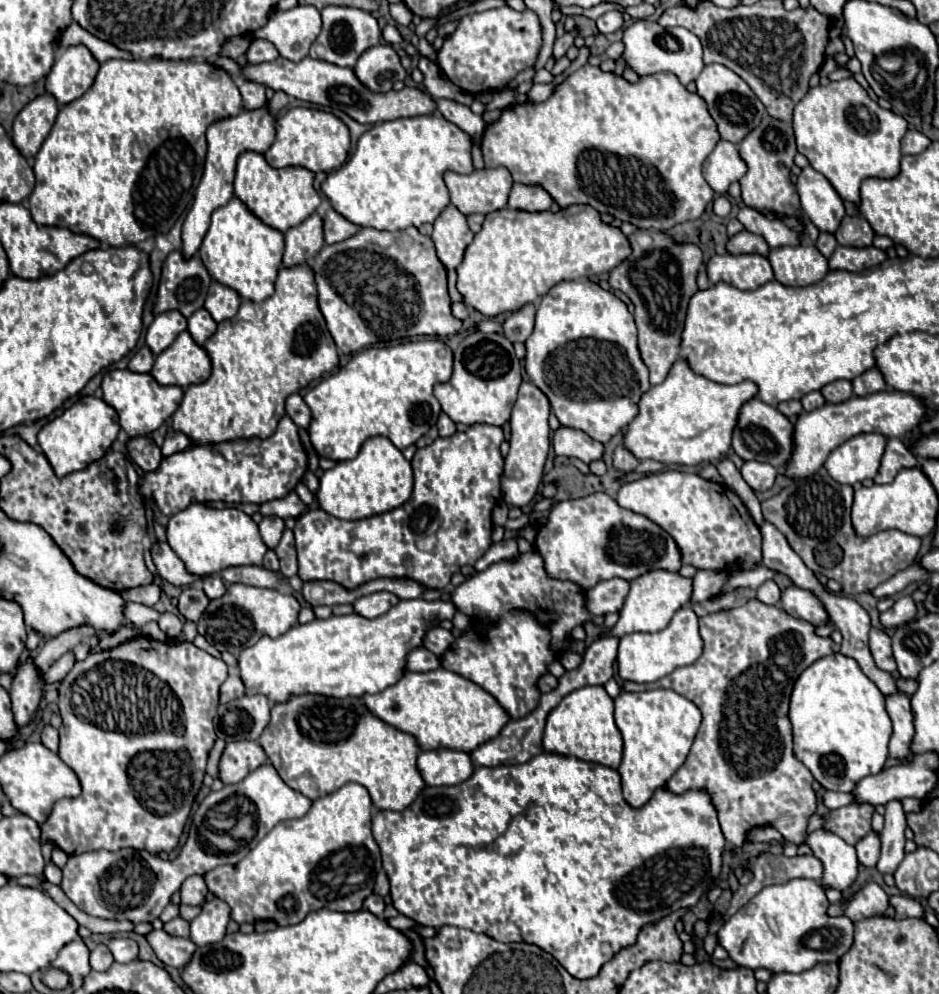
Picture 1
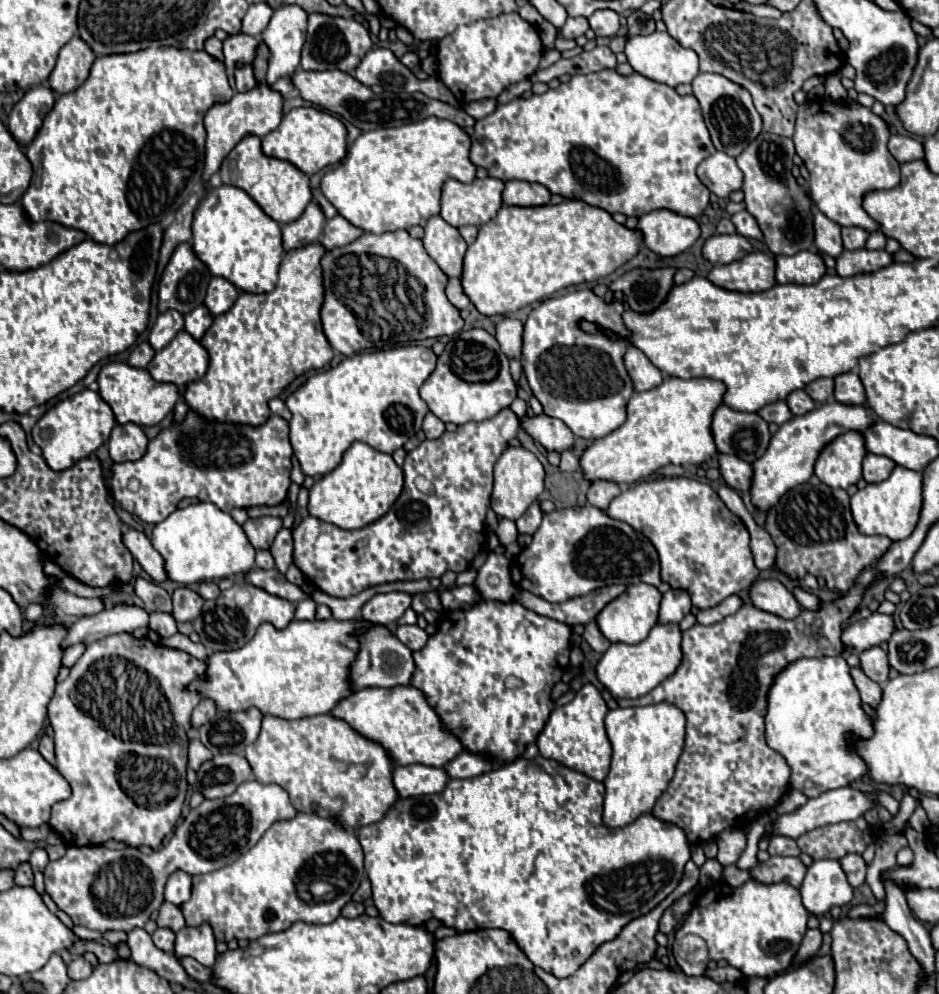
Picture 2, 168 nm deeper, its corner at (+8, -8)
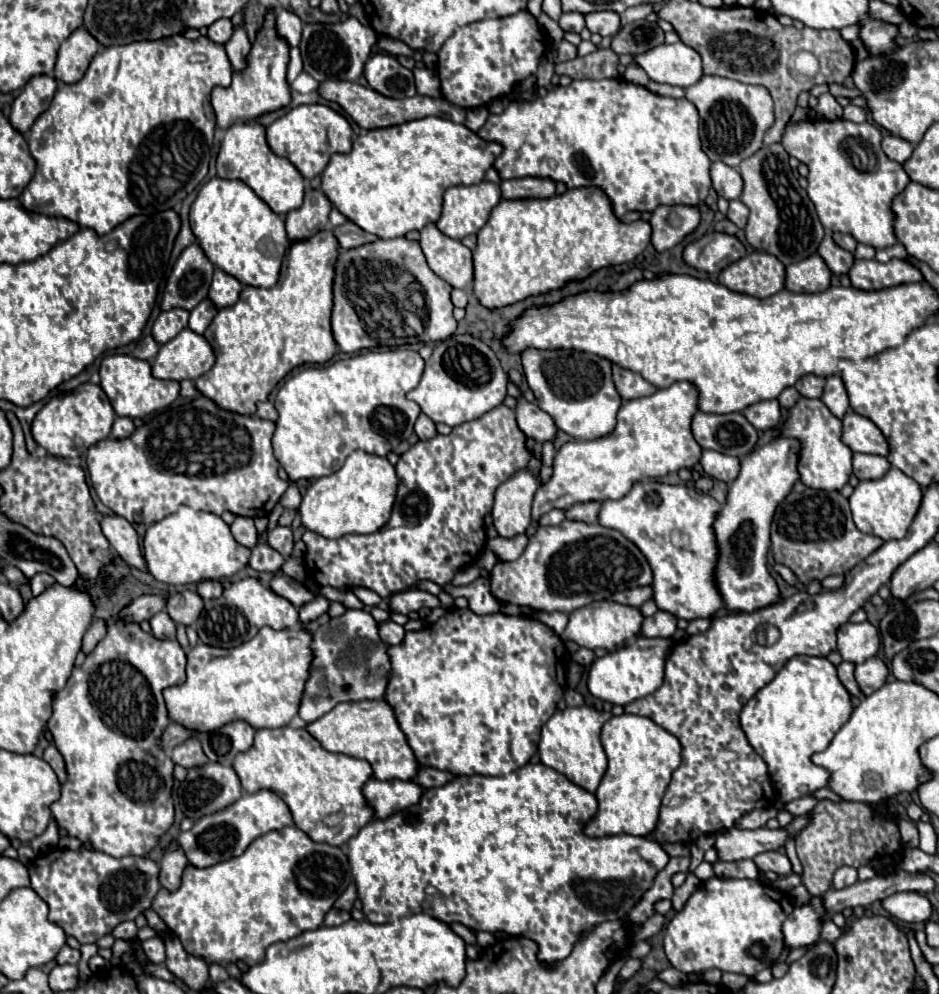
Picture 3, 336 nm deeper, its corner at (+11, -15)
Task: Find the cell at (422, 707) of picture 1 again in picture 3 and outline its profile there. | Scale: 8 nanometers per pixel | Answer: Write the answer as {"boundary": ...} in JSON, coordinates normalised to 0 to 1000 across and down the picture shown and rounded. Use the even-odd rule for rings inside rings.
{"boundary":[[[387,704],[387,706],[365,706],[353,716],[344,718],[335,726],[329,726],[325,734],[348,755],[363,757],[376,763],[387,763],[397,773],[397,783],[401,785],[438,785],[446,769],[440,755],[436,753],[416,710],[410,704]]]}

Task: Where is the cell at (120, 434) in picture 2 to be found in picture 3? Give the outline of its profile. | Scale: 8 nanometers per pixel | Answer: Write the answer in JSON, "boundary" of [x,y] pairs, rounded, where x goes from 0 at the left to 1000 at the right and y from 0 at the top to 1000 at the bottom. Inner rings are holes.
{"boundary":[[[125,419],[122,425],[120,425],[118,437],[120,437],[120,441],[133,441],[133,439],[137,439],[142,433],[144,433],[144,429],[142,429],[142,423],[140,423],[140,421],[135,421],[135,419]]]}

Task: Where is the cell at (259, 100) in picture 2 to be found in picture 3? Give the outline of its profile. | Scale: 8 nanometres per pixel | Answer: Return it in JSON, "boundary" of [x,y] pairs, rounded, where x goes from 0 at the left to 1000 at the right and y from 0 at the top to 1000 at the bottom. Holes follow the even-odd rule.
{"boundary":[[[293,12],[282,14],[280,26],[274,32],[276,40],[267,44],[263,54],[263,66],[257,72],[248,72],[246,87],[229,87],[225,93],[225,105],[231,115],[231,127],[242,131],[252,121],[269,121],[280,113],[291,113],[310,103],[310,89],[306,85],[306,64],[308,64],[308,44],[295,34]],[[278,36],[286,40],[286,46],[280,46]]]}

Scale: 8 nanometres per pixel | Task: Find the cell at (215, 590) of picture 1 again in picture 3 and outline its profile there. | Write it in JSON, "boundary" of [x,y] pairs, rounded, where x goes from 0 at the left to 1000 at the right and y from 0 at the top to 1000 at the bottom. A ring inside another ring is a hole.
{"boundary":[[[216,584],[210,588],[210,596],[216,604],[227,604],[227,602],[233,602],[235,596],[237,596],[237,590],[235,586],[231,584]]]}

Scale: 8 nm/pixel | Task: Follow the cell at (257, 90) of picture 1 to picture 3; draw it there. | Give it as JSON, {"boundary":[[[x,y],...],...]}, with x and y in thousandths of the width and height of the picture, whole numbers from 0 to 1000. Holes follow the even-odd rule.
{"boundary":[[[250,26],[246,40],[242,40],[242,44],[240,44],[240,50],[242,50],[242,56],[246,60],[248,70],[259,70],[261,68],[261,58],[263,58],[265,48],[267,48],[267,42],[263,38],[261,28]]]}

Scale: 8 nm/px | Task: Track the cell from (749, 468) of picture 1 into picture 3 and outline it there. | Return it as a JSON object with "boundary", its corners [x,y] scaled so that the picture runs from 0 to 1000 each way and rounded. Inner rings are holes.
{"boundary":[[[749,453],[747,455],[747,469],[749,469],[751,477],[755,477],[757,481],[770,483],[770,485],[778,485],[787,477],[787,461],[774,459],[768,455]]]}

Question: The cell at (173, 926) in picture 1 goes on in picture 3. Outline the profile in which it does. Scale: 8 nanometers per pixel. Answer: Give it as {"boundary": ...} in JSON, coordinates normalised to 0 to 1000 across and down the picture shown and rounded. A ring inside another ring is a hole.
{"boundary":[[[161,944],[161,946],[150,948],[150,956],[152,956],[154,964],[161,968],[165,968],[165,970],[176,968],[176,952],[169,944]]]}

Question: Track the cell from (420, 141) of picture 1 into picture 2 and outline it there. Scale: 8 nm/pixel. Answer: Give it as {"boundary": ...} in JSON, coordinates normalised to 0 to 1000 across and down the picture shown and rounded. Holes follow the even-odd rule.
{"boundary":[[[456,118],[445,124],[400,130],[386,134],[371,152],[371,158],[358,170],[343,178],[341,190],[358,212],[377,228],[394,234],[411,234],[424,230],[437,230],[441,226],[452,228],[460,216],[469,214],[469,190],[475,180],[501,184],[507,178],[507,168],[498,160],[501,138],[481,122]]]}

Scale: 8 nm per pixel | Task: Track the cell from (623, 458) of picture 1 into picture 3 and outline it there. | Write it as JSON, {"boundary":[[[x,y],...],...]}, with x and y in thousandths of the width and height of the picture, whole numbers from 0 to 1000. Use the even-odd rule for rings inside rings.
{"boundary":[[[621,505],[602,513],[604,523],[617,523],[623,527],[634,527],[638,517],[638,505]]]}

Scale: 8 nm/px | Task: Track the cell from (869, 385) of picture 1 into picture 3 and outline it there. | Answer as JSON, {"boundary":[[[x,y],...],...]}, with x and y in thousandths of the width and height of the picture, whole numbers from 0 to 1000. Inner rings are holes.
{"boundary":[[[883,378],[881,380],[874,402],[891,421],[898,421],[898,416],[904,412],[904,400],[902,400],[900,388],[898,388],[894,378]]]}

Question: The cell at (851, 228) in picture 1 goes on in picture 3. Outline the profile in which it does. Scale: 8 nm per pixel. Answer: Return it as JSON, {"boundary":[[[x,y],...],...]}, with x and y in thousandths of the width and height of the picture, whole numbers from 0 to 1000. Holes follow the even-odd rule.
{"boundary":[[[889,233],[889,235],[887,235],[887,241],[889,241],[889,245],[891,245],[891,247],[896,247],[896,249],[900,249],[900,252],[904,252],[904,254],[911,254],[913,243],[911,243],[911,239],[908,239],[906,235]]]}

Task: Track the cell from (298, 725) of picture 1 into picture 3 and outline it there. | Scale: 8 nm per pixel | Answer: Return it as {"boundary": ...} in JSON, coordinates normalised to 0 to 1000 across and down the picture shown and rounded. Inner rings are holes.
{"boundary":[[[308,730],[301,732],[280,732],[272,736],[272,746],[263,757],[257,757],[248,765],[248,775],[252,777],[257,785],[257,793],[261,797],[276,797],[276,795],[289,795],[293,797],[310,815],[314,831],[323,835],[331,845],[353,849],[353,851],[365,851],[382,833],[387,833],[395,823],[397,815],[391,811],[387,803],[387,789],[395,783],[397,775],[391,765],[378,765],[376,761],[365,759],[353,759],[348,757],[335,742],[329,740],[327,734],[312,734]]]}

